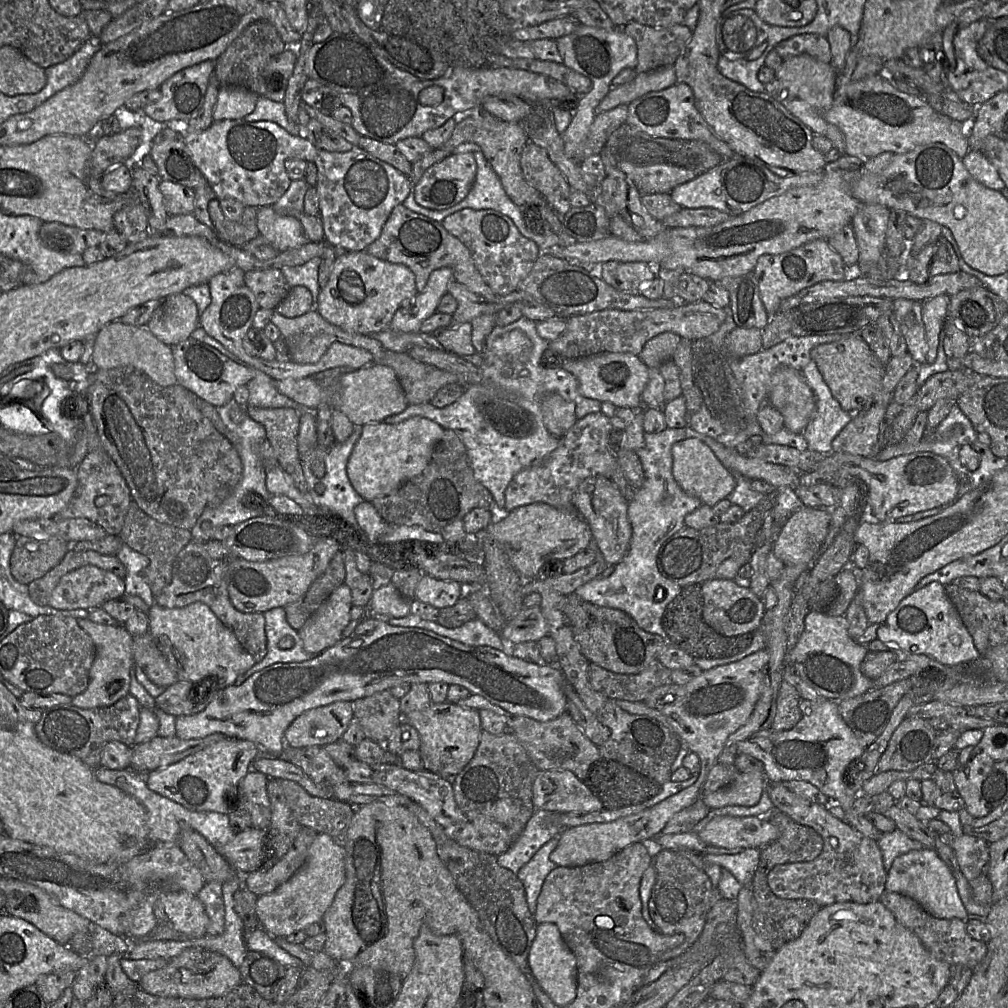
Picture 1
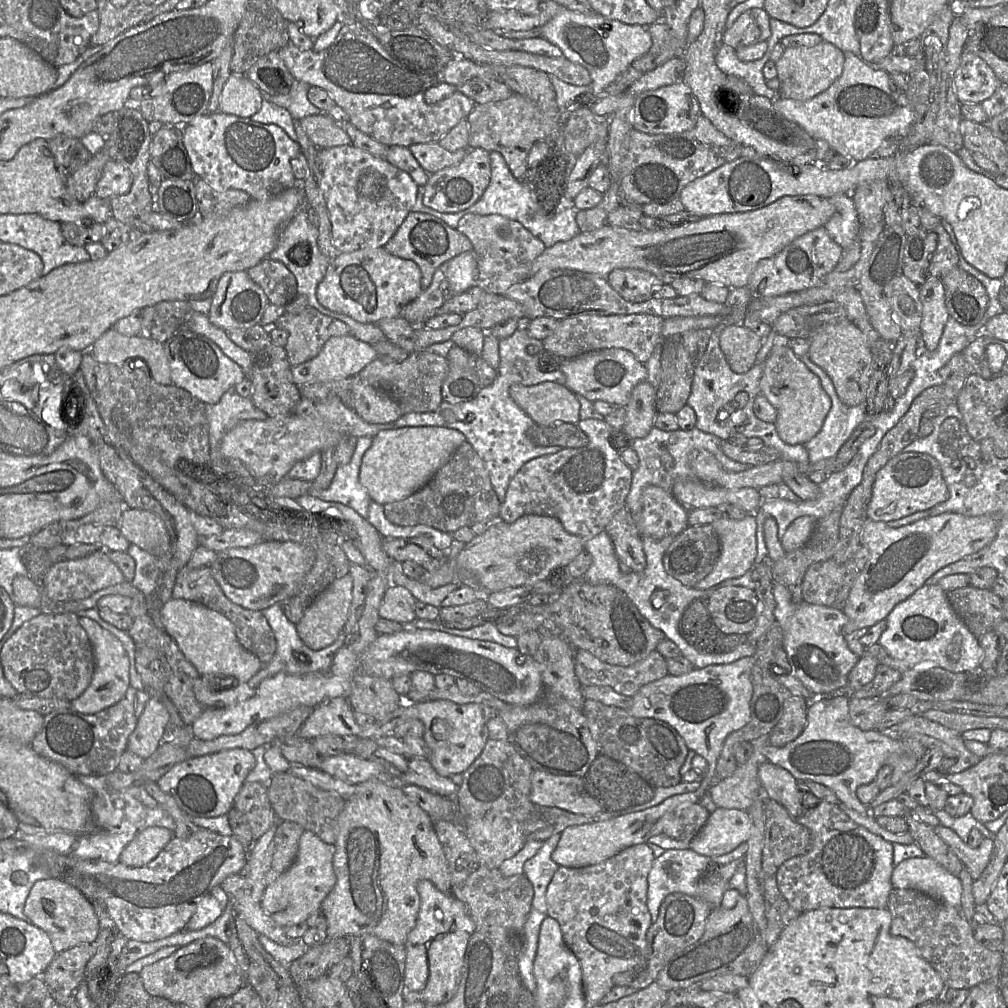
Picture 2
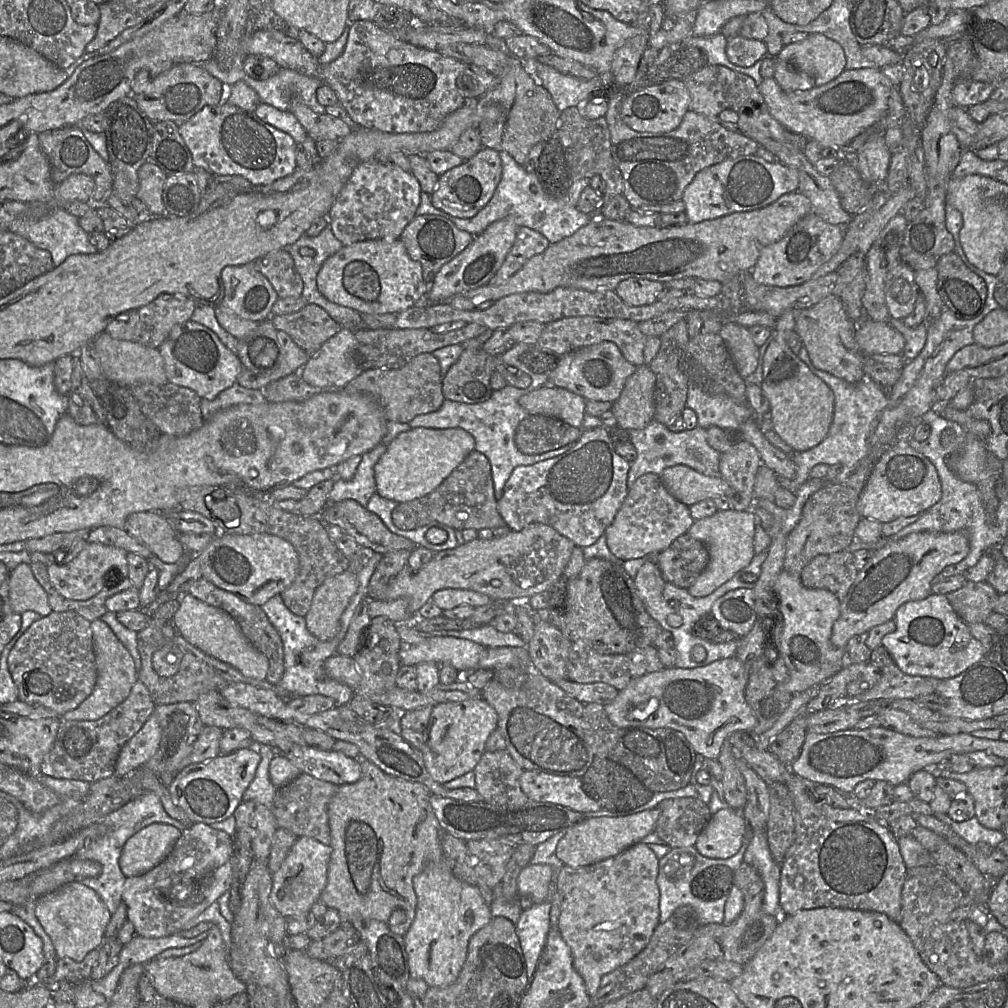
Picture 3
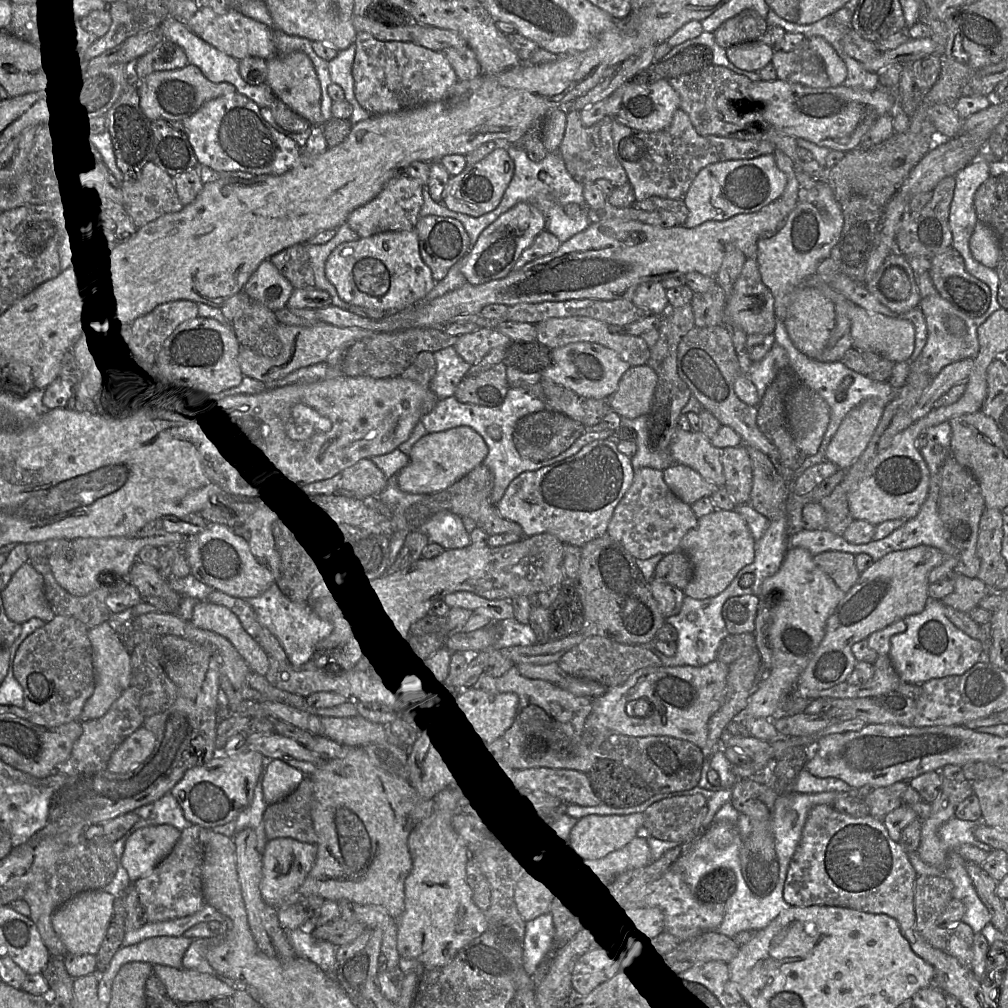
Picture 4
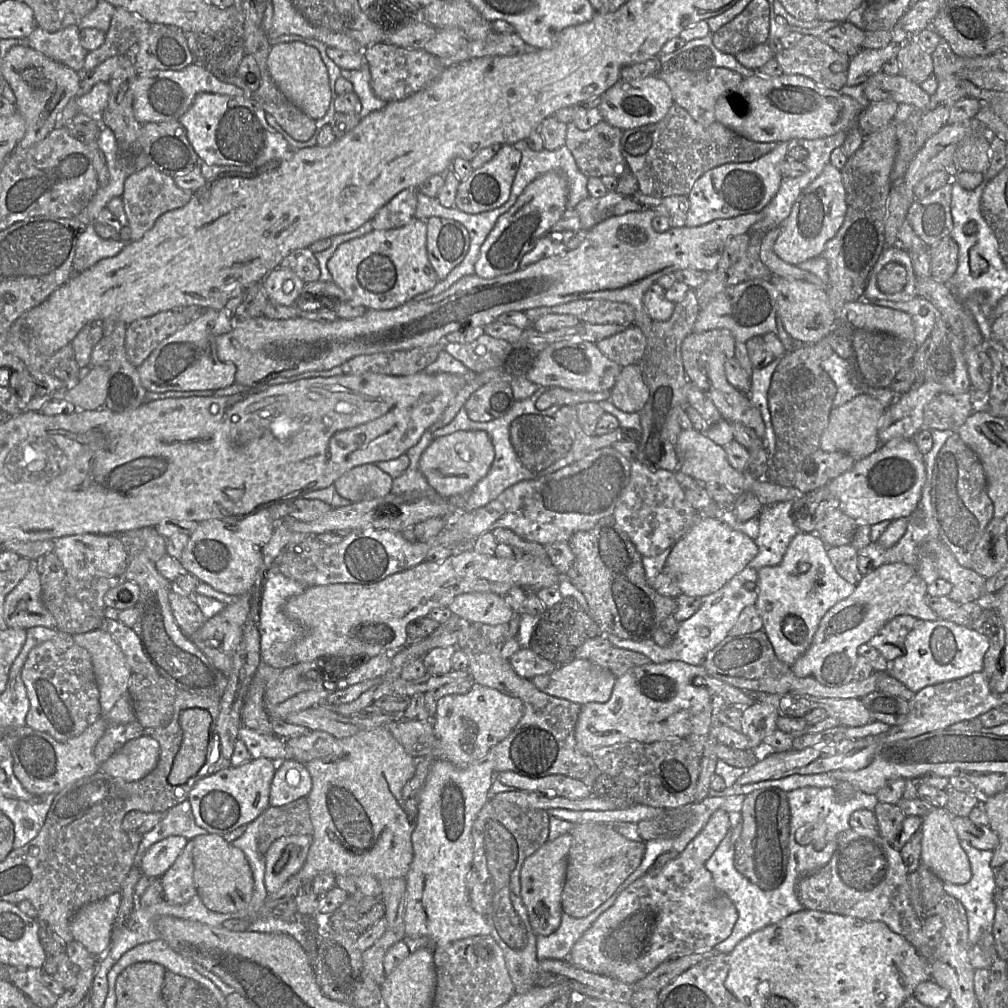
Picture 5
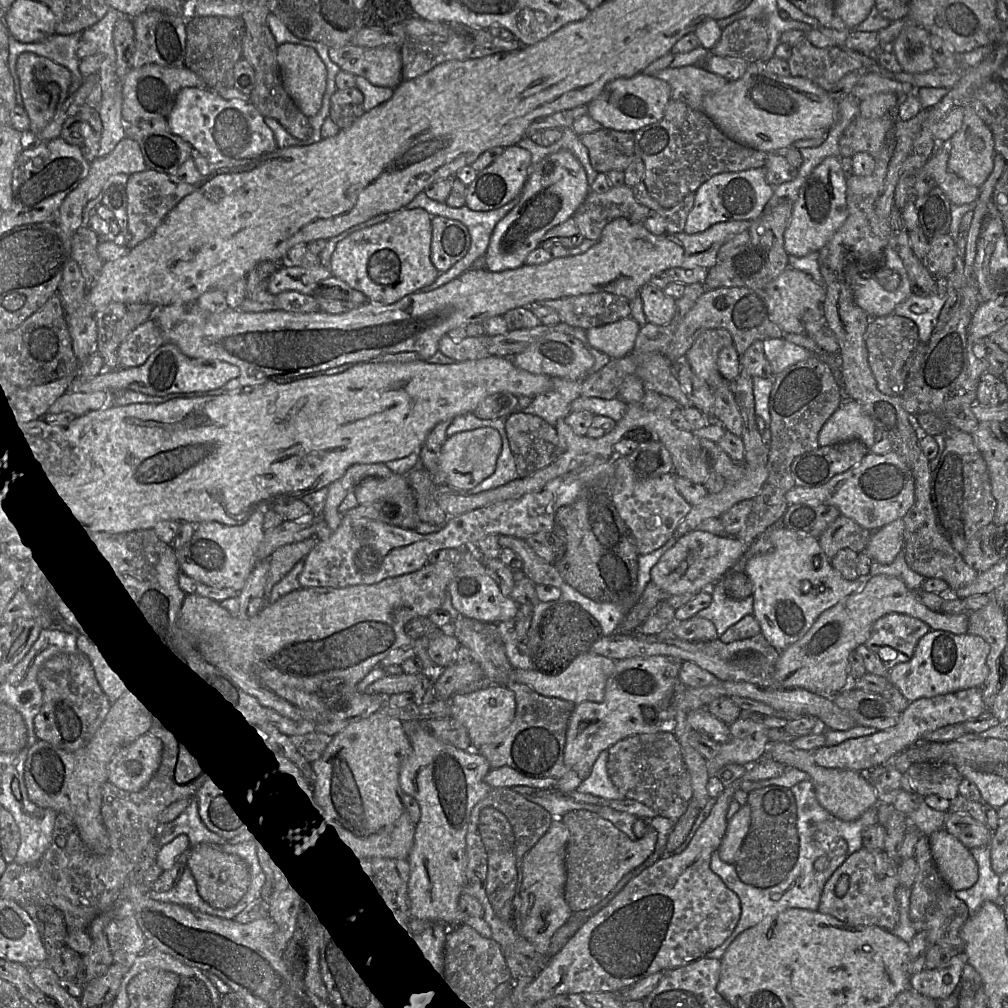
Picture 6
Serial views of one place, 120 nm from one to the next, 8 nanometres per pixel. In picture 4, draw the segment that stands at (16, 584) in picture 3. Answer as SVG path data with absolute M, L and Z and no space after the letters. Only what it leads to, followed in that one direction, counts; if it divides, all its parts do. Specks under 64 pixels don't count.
M25 562L13 574L2 592L2 601L7 617L19 624L31 618L40 618L47 623L55 617L45 596L43 576L29 562Z

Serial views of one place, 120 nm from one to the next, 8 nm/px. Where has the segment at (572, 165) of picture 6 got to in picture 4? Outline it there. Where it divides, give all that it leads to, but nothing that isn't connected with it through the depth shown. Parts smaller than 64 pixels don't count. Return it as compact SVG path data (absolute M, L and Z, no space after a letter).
M526 202L518 203L500 215L482 231L475 245L462 259L461 272L467 282L479 285L507 276L522 252L533 243L539 233L545 230L545 224L542 212Z

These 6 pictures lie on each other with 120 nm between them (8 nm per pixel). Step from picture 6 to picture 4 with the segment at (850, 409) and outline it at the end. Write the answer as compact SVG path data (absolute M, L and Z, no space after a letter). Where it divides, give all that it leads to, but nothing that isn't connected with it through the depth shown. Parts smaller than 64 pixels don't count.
M873 397L849 411L826 449L827 460L840 469L850 468L867 448L885 407L894 398Z

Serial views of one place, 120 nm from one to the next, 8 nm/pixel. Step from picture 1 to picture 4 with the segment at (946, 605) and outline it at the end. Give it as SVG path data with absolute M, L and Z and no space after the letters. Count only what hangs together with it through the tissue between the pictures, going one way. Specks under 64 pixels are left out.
M929 597L925 609L921 613L907 616L904 621L907 628L903 633L891 637L891 648L888 654L902 682L922 685L934 678L962 675L985 656L984 644L963 632L948 619L945 614L945 605L941 600Z

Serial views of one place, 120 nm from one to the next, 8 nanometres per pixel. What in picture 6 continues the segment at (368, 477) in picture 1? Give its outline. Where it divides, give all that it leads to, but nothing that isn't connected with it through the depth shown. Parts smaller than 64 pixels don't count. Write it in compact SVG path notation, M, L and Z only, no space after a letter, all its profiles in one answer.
M479 427L447 437L439 455L439 470L444 483L460 490L471 490L494 473L501 447L501 435L491 427Z

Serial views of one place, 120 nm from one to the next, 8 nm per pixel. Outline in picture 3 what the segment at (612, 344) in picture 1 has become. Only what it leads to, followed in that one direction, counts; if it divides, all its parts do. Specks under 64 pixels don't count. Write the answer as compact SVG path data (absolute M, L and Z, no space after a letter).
M594 316L567 317L545 324L537 342L540 349L563 356L579 348L598 344L604 341L615 343L627 361L639 367L644 365L644 348L647 336L639 329L638 323L618 318L602 318Z

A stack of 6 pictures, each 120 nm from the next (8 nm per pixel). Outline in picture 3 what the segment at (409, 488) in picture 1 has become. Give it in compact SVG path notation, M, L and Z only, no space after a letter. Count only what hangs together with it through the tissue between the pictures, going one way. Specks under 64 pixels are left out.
M474 450L434 491L421 498L400 503L394 508L392 520L403 530L413 530L433 521L455 530L493 529L506 526L498 512L497 502L489 459Z

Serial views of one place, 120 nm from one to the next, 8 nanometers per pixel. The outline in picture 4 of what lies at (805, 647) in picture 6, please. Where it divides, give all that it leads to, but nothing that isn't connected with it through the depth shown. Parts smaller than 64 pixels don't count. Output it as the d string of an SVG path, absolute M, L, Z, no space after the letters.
M919 545L888 553L860 573L858 581L828 618L824 638L790 694L796 688L825 690L846 682L857 663L852 646L898 620L921 613L929 599L929 573L944 559L945 555L937 548Z

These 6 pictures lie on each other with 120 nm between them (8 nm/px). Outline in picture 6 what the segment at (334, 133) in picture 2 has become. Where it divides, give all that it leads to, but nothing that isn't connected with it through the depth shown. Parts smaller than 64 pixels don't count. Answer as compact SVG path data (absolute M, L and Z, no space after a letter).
M284 43L278 45L277 61L283 86L301 112L308 118L317 114L327 87L327 69L317 52L310 47Z

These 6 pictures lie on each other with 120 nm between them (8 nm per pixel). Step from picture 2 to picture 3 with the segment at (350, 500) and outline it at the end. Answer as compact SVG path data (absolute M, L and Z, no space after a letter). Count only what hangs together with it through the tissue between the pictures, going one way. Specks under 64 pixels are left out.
M380 443L374 449L361 455L361 461L351 480L335 479L334 486L328 495L329 503L355 500L366 507L370 498L376 493L374 467L386 448L387 445Z

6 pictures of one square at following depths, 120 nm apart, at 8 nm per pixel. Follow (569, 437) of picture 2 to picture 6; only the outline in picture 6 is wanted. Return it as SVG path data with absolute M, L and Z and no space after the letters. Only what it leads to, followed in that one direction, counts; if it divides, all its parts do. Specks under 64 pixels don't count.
M515 412L507 417L505 427L519 478L525 478L545 468L562 454L562 442L556 428L538 416Z

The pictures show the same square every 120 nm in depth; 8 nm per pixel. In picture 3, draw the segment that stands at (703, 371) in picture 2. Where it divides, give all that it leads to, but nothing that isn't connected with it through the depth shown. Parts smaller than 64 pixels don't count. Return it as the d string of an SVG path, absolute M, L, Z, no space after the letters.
M694 384L688 385L686 408L695 411L698 426L705 429L710 426L718 426L723 430L739 429L750 418L760 419L748 404L738 404L726 394L707 394Z

